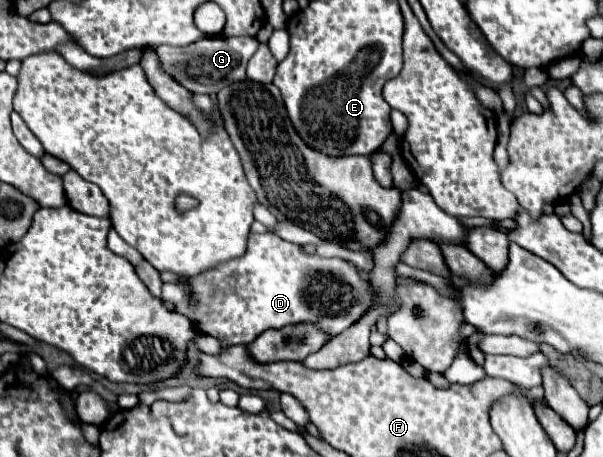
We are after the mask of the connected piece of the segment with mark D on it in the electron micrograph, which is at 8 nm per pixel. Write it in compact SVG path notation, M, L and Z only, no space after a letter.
M249 233L245 255L219 263L195 277L179 275L175 283L163 283L163 301L171 301L177 313L183 313L195 327L195 331L219 339L223 347L249 345L267 329L281 329L285 325L309 323L323 331L329 339L337 337L353 323L357 323L373 305L375 293L371 281L361 277L359 271L343 259L325 259L305 253L301 245L283 241L273 233Z

